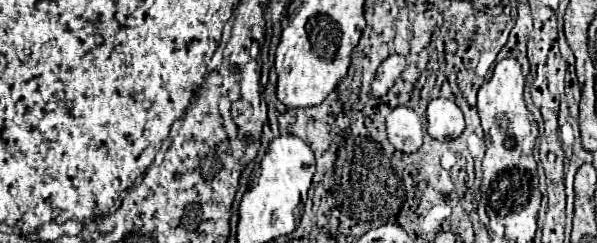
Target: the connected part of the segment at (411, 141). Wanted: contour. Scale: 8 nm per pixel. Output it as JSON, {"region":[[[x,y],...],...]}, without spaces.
{"region":[[[396,107],[386,117],[386,135],[402,153],[416,153],[422,145],[422,121],[410,107]]]}

